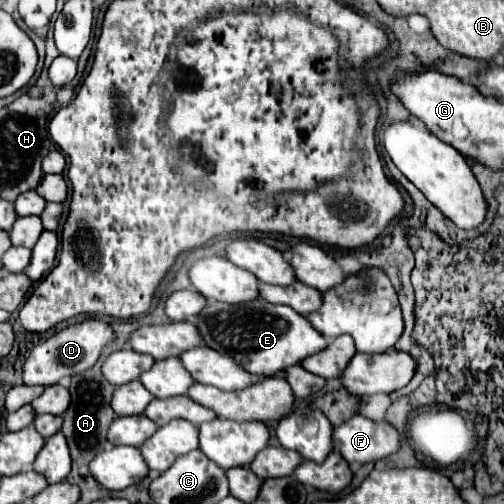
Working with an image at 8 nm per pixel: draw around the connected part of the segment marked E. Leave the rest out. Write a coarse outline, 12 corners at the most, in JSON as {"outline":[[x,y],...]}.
{"outline":[[209,300],[205,346],[273,376],[327,346],[289,306]]}

